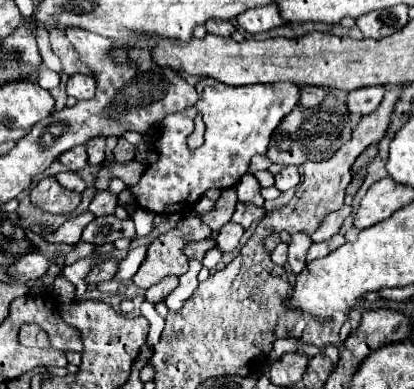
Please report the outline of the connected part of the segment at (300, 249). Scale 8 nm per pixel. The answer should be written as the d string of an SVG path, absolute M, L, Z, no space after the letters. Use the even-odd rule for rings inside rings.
M297 232L297 234L291 236L291 242L289 242L289 266L291 266L291 270L295 274L305 270L305 256L307 256L307 250L309 250L311 244L313 244L313 240L305 232Z

